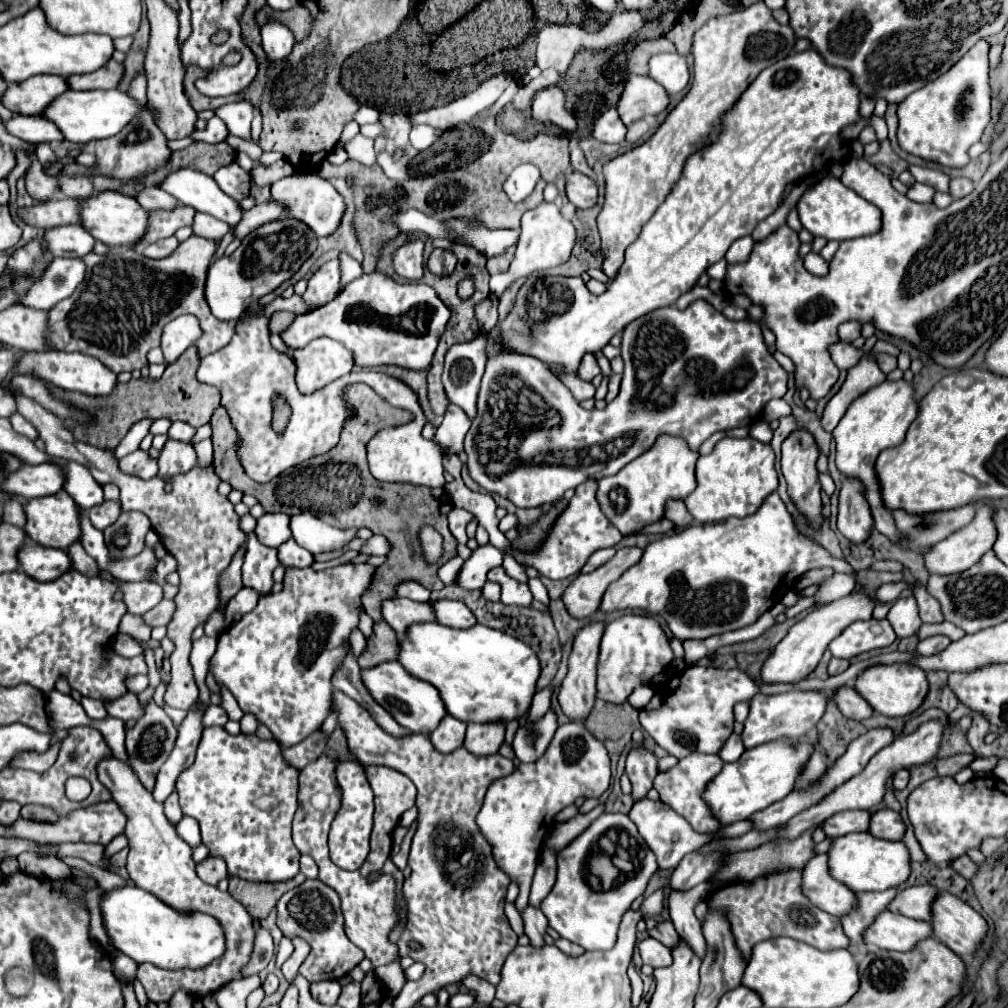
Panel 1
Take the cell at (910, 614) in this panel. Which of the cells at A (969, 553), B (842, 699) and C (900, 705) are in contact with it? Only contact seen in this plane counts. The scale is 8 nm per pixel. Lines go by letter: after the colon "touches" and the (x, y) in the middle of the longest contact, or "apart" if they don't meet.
A: apart
B: apart
C: apart

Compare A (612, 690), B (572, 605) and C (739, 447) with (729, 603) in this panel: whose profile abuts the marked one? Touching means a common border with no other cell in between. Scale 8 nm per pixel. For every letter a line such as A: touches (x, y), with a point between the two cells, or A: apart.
A: touches (653, 616)
B: touches (617, 578)
C: touches (736, 516)

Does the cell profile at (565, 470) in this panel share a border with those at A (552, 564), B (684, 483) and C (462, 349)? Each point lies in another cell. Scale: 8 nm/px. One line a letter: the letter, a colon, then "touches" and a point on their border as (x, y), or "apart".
A: touches (586, 481)
B: touches (650, 449)
C: touches (480, 387)

